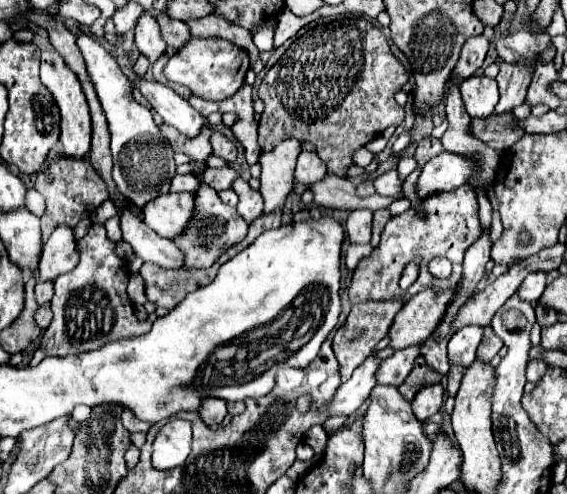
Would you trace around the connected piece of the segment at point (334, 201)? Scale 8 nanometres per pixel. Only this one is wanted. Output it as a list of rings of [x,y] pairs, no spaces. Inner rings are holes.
[[[324,176],[320,182],[308,186],[308,190],[314,194],[316,206],[338,208],[338,210],[356,210],[356,208],[380,210],[380,208],[386,208],[392,200],[402,198],[402,194],[394,198],[384,198],[380,194],[358,198],[354,184],[348,178],[340,178],[340,176]]]

